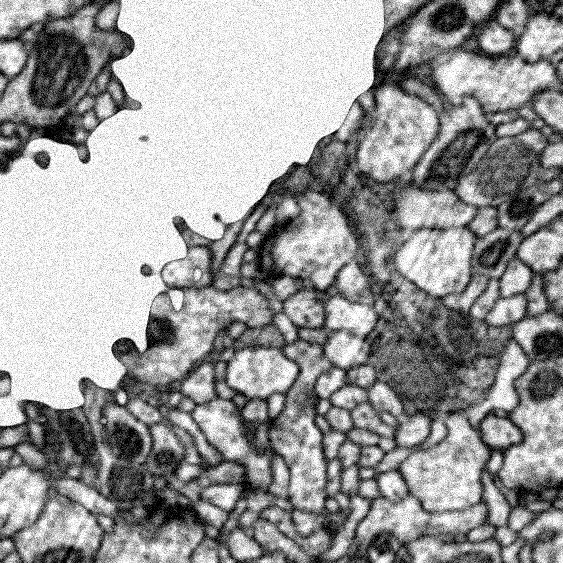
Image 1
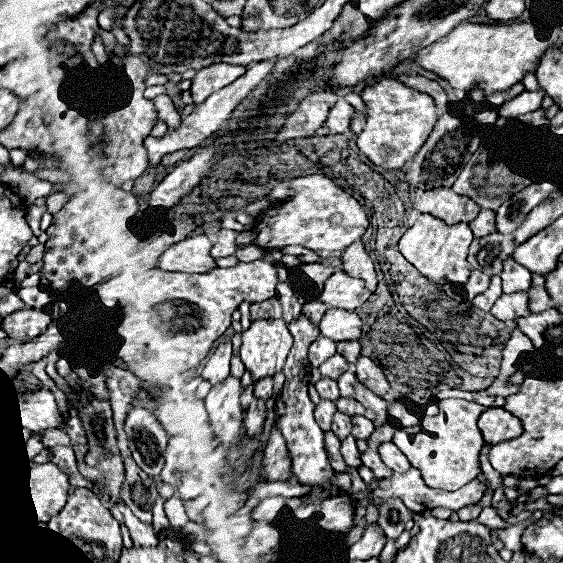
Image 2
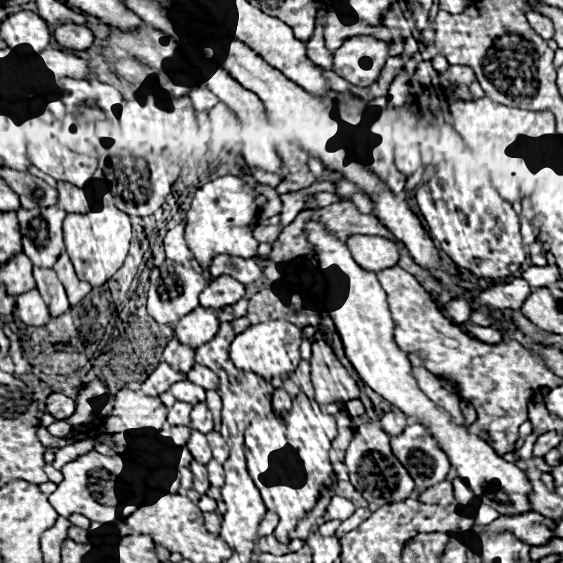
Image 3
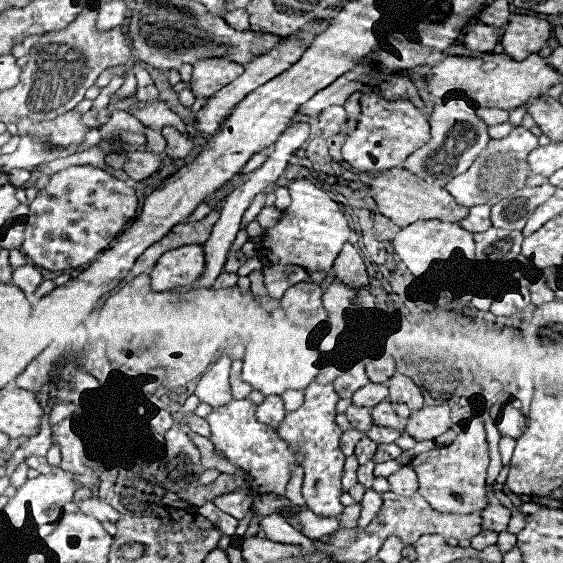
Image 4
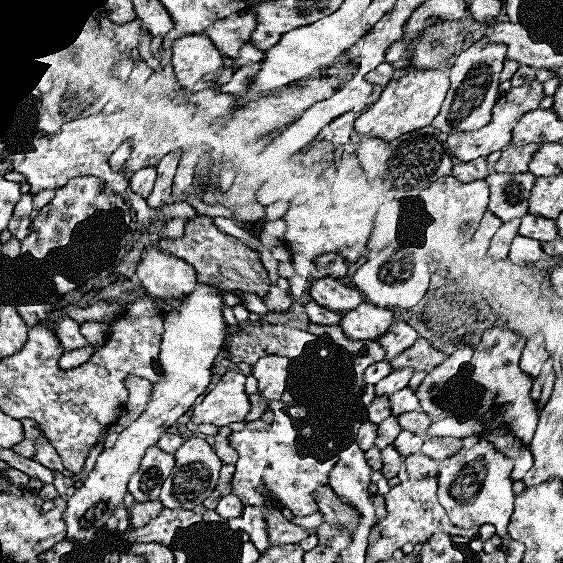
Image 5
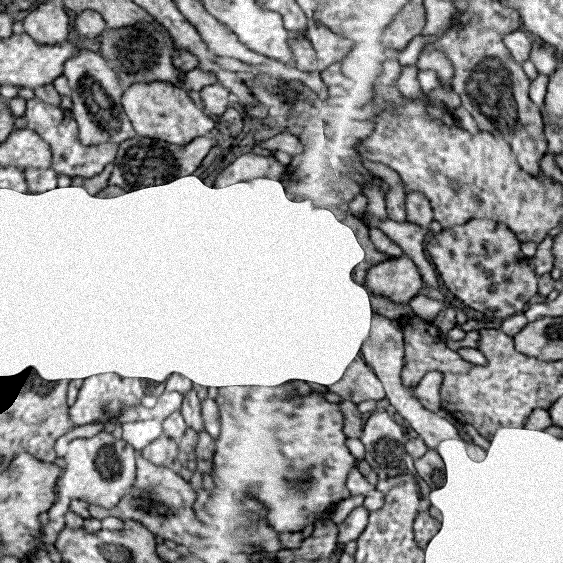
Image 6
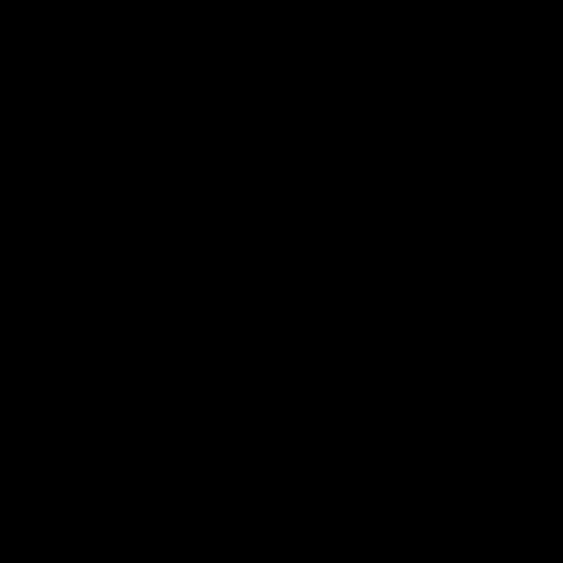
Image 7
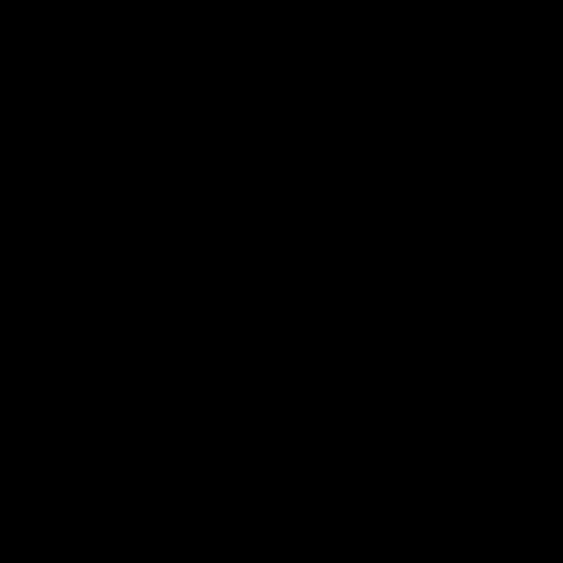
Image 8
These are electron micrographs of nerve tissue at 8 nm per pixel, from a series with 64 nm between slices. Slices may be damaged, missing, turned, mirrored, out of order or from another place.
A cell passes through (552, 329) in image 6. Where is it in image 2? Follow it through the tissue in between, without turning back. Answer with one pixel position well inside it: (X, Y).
(23, 326)

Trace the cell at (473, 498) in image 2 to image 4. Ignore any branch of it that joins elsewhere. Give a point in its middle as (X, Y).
(409, 518)

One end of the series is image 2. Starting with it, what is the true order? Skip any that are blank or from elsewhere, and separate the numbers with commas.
2, 1, 4, 3, 5, 6

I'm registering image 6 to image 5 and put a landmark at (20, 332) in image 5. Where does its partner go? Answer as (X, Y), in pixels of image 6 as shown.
(520, 340)

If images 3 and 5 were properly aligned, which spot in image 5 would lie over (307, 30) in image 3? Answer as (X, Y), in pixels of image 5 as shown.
(262, 35)

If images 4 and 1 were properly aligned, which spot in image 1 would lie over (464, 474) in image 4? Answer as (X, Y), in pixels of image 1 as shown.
(458, 474)

